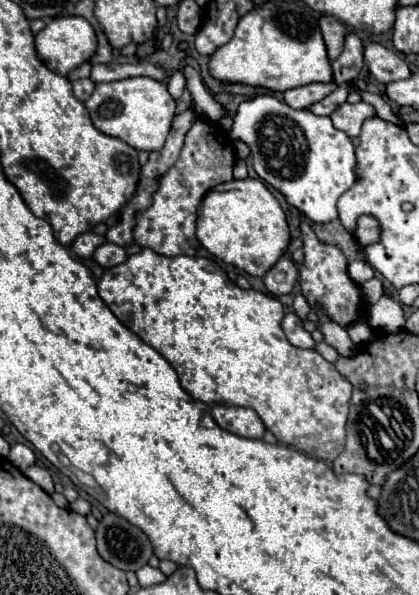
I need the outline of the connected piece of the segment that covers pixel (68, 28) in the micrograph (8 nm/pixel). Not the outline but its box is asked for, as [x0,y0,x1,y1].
[35,16,95,76]

